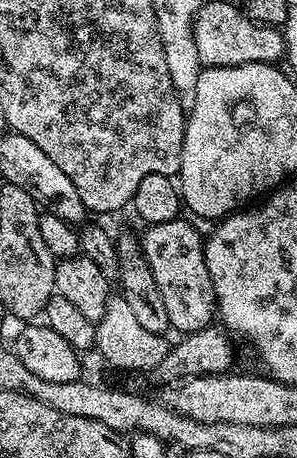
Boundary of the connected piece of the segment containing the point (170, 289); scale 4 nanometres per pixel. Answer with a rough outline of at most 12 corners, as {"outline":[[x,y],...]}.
{"outline":[[151,224],[141,253],[170,329],[210,327],[217,295],[202,233]]}

